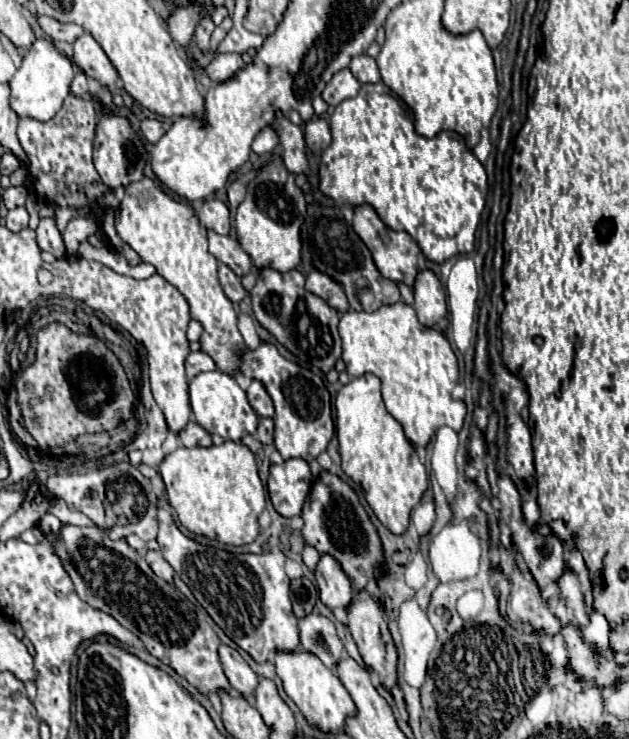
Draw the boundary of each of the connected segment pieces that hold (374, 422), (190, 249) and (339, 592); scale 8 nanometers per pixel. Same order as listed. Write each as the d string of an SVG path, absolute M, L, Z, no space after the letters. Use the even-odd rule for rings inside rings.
M364 374L352 378L336 394L336 436L338 452L342 458L342 470L366 492L366 502L370 504L376 518L390 528L394 534L402 534L410 522L410 510L420 502L424 490L428 488L428 474L424 464L416 454L416 446L406 438L402 424L386 410L380 394L380 380L374 374Z
M142 178L126 187L116 222L120 238L126 240L146 264L152 264L160 276L164 276L186 296L192 318L200 320L204 326L204 334L200 338L202 350L212 356L216 368L228 374L236 374L244 340L236 326L236 312L232 302L226 298L218 282L218 262L208 252L206 230L200 226L196 210L168 196L156 186L152 178Z
M322 556L318 560L316 566L316 582L318 582L318 590L320 590L320 600L328 606L328 608L346 608L352 600L352 584L350 578L346 576L346 572L342 572L342 568L338 568L338 562L334 560L334 556Z

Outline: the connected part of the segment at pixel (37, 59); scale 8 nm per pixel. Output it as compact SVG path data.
M36 38L34 44L24 54L20 68L16 70L16 74L10 80L10 88L12 88L10 106L20 118L30 116L30 118L46 122L62 108L64 98L70 94L72 78L74 78L72 60L68 56L64 56L62 52L58 52L50 40Z

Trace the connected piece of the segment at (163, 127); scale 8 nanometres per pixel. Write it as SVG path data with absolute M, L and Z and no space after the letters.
M144 120L142 122L142 134L150 144L154 144L170 130L170 126L172 126L170 120Z

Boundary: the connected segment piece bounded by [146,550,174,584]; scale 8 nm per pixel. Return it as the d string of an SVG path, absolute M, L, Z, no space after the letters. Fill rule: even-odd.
M148 550L148 552L146 552L146 562L150 564L150 568L154 570L154 574L156 574L156 576L160 576L160 578L164 578L166 582L170 582L170 584L172 584L174 570L172 570L172 568L170 568L170 564L164 560L162 552L158 552L158 550Z

